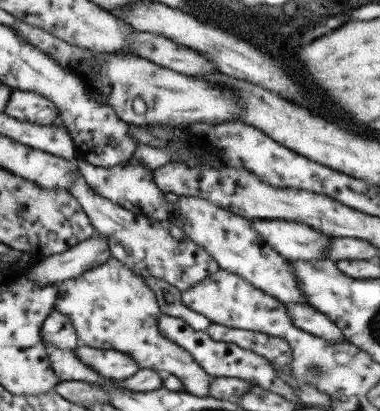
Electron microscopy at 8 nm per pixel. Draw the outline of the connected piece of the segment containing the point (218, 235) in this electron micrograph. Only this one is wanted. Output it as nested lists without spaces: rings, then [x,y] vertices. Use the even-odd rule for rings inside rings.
[[[164,193],[165,211],[169,224],[181,229],[195,245],[203,248],[213,258],[218,269],[243,278],[261,292],[285,303],[307,303],[298,289],[297,279],[289,260],[277,254],[251,227],[251,220],[194,197]]]

